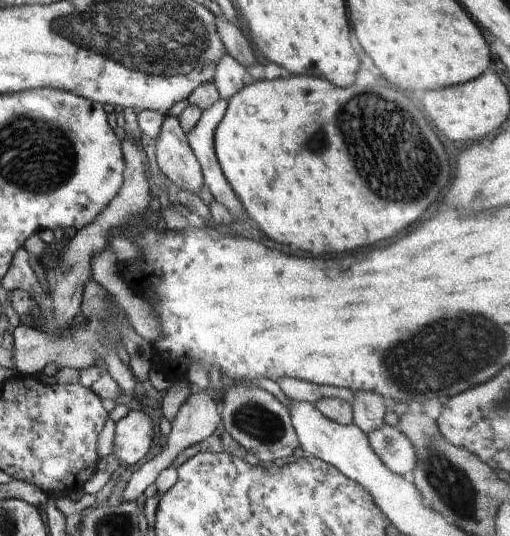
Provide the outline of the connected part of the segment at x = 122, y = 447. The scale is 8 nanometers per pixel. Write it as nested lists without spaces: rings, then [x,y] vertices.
[[[129,410],[128,414],[115,423],[113,453],[120,464],[137,464],[149,452],[151,442],[156,441],[153,422],[141,410]]]

